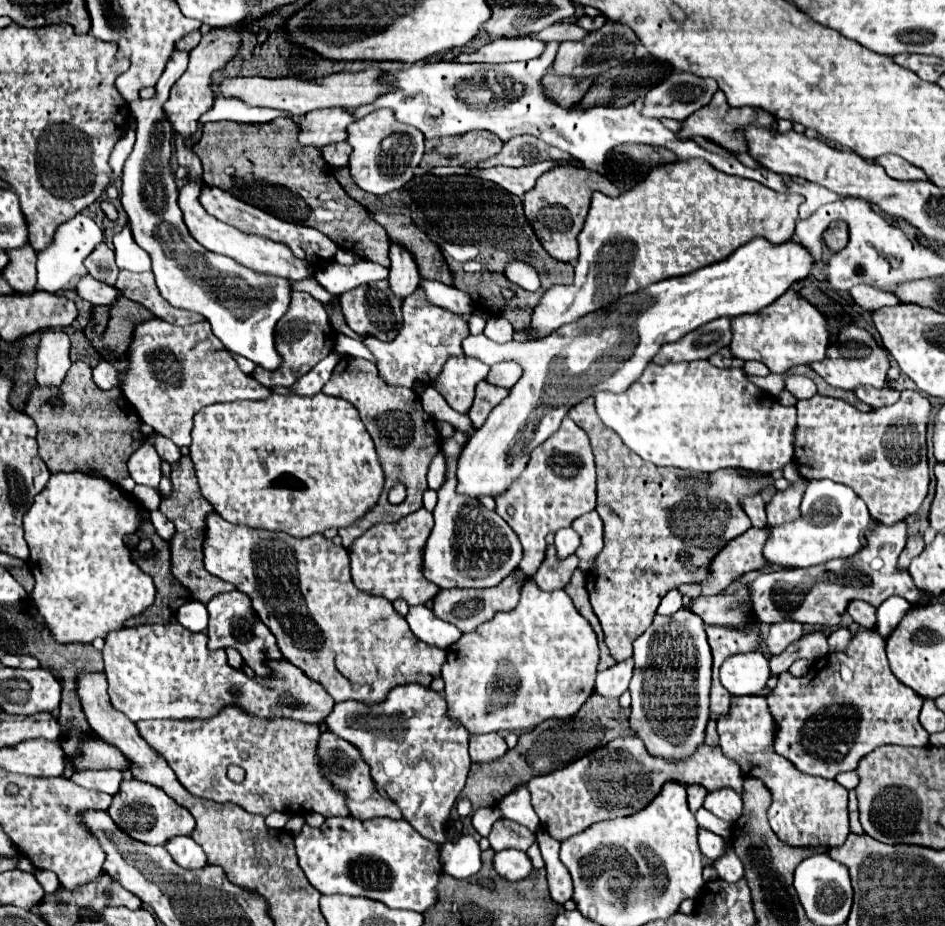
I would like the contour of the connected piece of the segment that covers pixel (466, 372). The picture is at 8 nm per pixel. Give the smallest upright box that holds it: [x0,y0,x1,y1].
[431,354,487,414]

